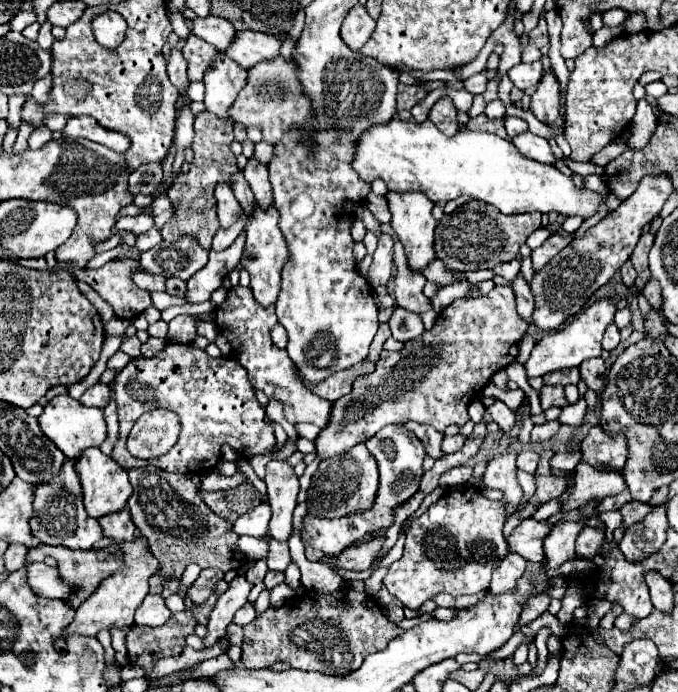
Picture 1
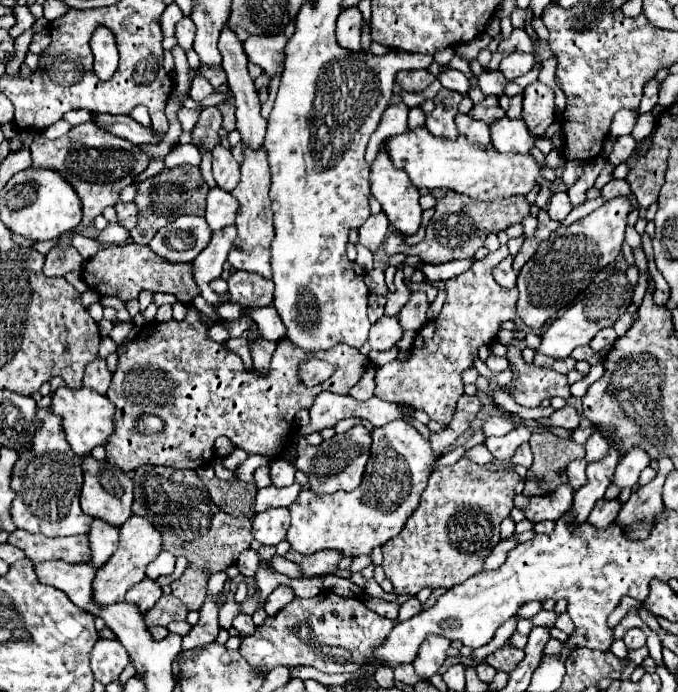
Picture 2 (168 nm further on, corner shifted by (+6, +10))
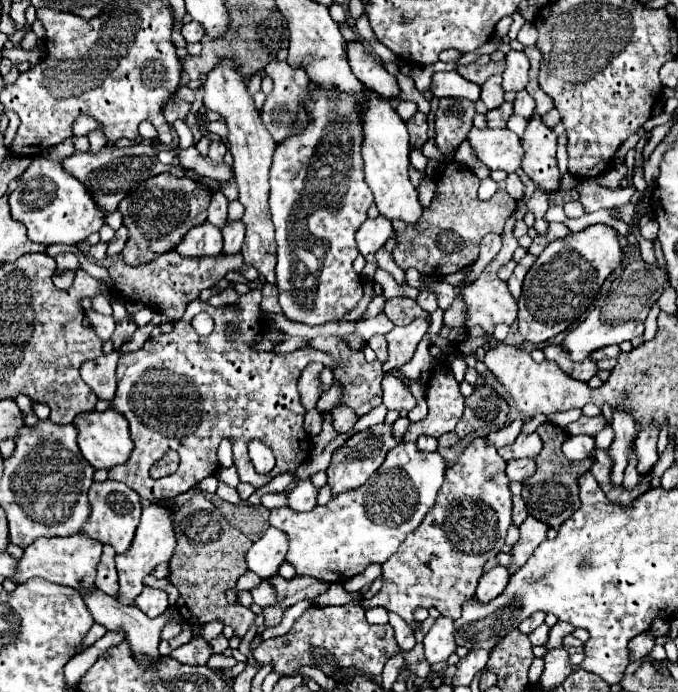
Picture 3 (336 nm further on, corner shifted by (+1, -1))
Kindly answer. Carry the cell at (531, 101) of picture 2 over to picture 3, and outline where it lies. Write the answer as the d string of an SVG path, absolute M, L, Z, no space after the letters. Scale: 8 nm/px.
M540 117L530 119L522 137L522 171L546 193L560 191L560 171L556 165L556 135Z

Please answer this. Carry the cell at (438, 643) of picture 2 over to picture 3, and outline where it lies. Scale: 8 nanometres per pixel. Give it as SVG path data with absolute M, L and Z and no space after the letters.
M438 617L424 637L424 651L428 663L446 661L456 651L454 641L454 619L452 617Z

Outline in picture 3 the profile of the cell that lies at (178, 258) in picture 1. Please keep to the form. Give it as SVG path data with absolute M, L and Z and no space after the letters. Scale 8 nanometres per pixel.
M206 221L204 225L190 229L186 233L186 239L182 239L180 247L176 249L180 251L180 255L186 257L204 257L204 255L220 255L222 245L224 243L222 243L220 229Z

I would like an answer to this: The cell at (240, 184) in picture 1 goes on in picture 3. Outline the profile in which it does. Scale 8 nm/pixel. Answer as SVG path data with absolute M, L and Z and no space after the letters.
M216 139L216 141L210 141L210 149L208 149L208 157L214 159L216 163L222 163L224 161L224 155L226 155L226 143L222 139Z

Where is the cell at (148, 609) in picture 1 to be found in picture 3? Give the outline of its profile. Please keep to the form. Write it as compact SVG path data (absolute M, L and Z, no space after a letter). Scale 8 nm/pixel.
M144 587L144 591L136 597L136 607L142 609L150 619L154 619L168 609L168 595L162 589Z

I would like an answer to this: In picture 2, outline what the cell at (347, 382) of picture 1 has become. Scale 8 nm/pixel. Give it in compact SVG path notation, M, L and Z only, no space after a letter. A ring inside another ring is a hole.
M189 308L187 318L183 322L163 322L163 324L149 324L141 330L141 334L127 346L127 352L119 358L117 372L113 374L111 386L109 386L109 400L115 406L115 432L107 440L107 460L117 466L123 472L133 472L139 466L145 464L163 464L171 468L191 468L197 470L205 462L213 460L213 444L215 438L227 436L237 448L245 450L247 454L277 454L285 446L289 446L289 436L293 432L293 418L299 410L311 408L313 396L317 396L323 390L329 390L333 394L349 394L349 390L361 380L363 372L367 370L367 356L363 356L357 348L349 348L345 344L339 344L337 348L331 348L329 352L319 352L317 358L323 358L325 362L335 366L335 372L331 378L327 378L323 384L317 384L313 388L305 386L299 378L299 364L305 362L305 352L299 348L293 348L289 340L281 340L277 344L277 350L271 360L271 370L267 376L261 376L259 372L247 372L241 358L229 350L225 350L221 344L213 342L207 336L207 324L199 320L197 310ZM137 412L153 412L165 420L165 430L157 436L141 436L137 428L133 428L133 416Z

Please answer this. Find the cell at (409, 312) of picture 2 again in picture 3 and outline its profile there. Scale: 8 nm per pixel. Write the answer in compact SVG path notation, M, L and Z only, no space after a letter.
M430 289L420 291L420 295L418 295L416 301L418 301L418 305L420 305L424 311L436 311L436 309L438 309L438 297L436 297L436 293L430 291Z

